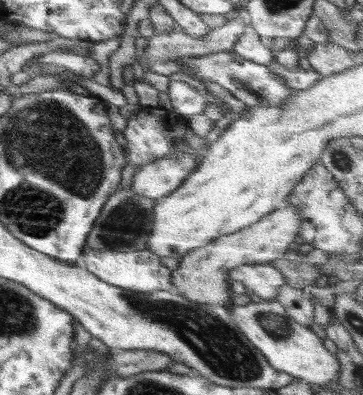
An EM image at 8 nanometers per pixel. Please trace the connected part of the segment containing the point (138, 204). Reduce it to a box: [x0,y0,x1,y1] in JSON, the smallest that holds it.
[85,187,156,252]

